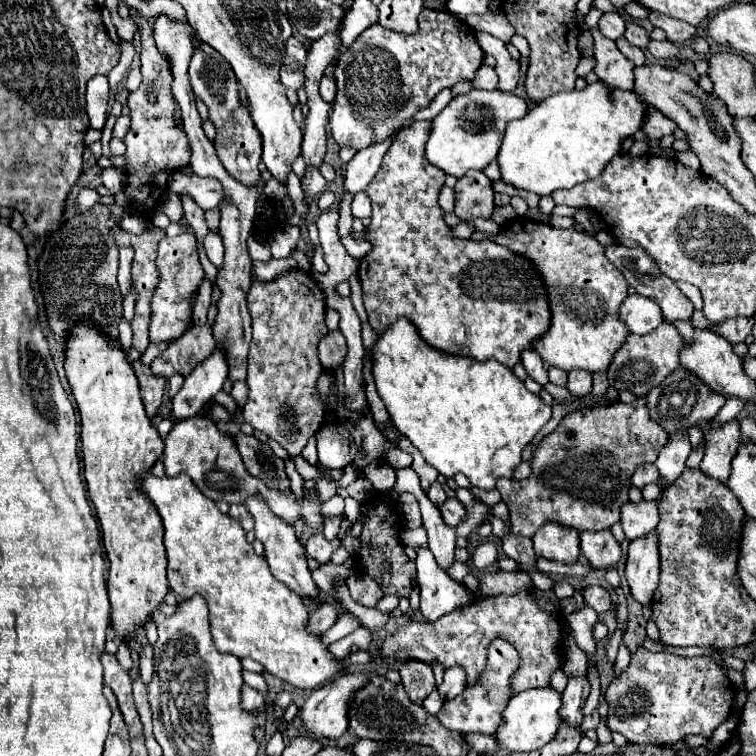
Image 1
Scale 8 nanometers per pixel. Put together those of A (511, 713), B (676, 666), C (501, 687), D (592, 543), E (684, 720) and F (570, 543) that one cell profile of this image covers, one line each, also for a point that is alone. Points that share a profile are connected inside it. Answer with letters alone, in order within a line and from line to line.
A
B E
C
D
F

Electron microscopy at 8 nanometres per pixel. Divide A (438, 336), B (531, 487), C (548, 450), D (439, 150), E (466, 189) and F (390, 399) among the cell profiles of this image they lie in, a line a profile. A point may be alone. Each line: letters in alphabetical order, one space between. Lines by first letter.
A
B C
D
E
F

